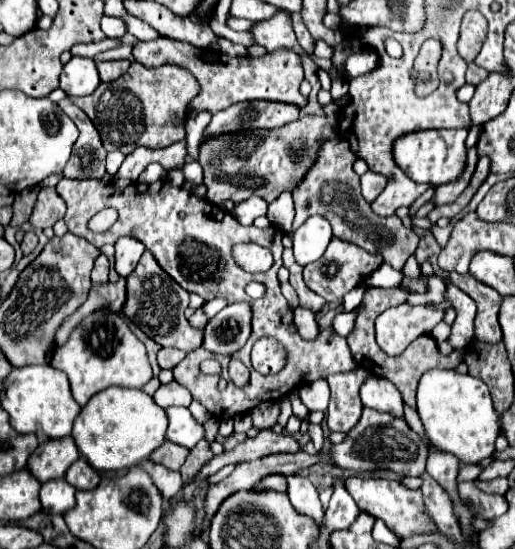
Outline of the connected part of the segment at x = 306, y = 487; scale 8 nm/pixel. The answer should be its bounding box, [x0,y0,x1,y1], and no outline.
[287,475,325,529]

